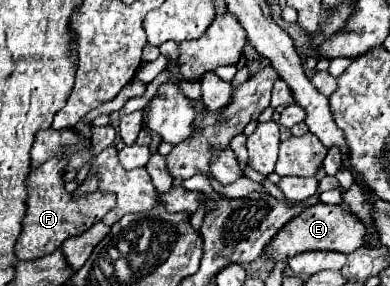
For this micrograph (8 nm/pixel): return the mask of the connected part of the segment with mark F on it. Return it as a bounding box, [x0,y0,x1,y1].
[16,158,116,260]

